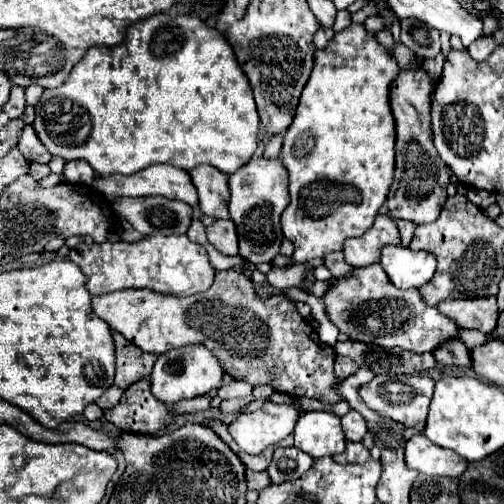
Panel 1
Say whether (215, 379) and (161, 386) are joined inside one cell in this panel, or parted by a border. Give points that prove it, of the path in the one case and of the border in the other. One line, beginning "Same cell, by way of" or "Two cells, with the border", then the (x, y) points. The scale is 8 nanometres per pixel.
Same cell, by way of (171, 391), (158, 390)

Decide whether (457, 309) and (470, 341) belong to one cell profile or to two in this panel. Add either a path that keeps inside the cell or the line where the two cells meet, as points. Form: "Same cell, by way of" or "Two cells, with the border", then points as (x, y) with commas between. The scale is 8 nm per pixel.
Two cells, with the border (461, 329), (474, 329), (479, 330), (483, 333), (492, 333)

